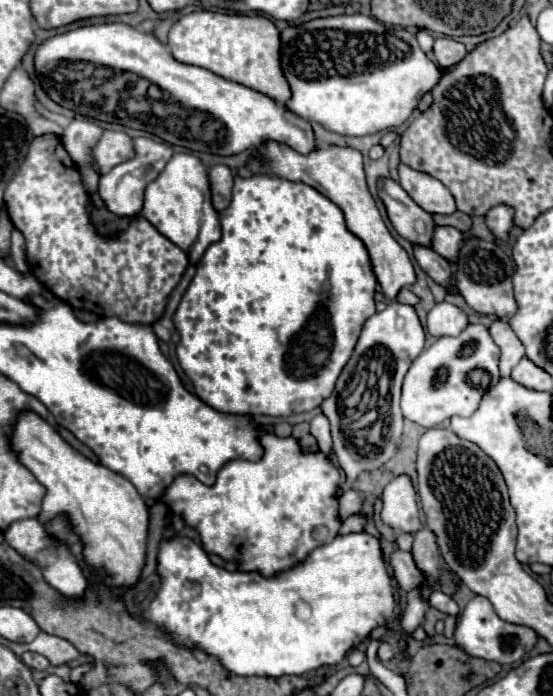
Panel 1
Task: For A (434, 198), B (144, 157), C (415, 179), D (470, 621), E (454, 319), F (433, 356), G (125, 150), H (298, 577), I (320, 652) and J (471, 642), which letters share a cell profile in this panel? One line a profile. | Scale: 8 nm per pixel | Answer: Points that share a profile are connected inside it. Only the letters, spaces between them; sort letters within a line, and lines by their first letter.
A C
B
D J
E
F
G
H I

